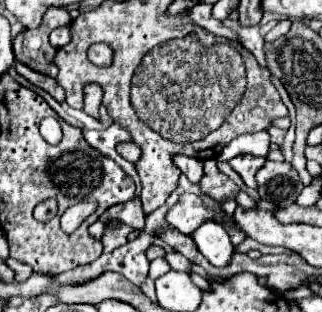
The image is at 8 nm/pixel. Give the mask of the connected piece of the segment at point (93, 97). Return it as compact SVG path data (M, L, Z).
M88 86L84 88L84 110L88 110L94 118L98 118L98 108L100 108L100 100L102 100L102 92L96 86Z

